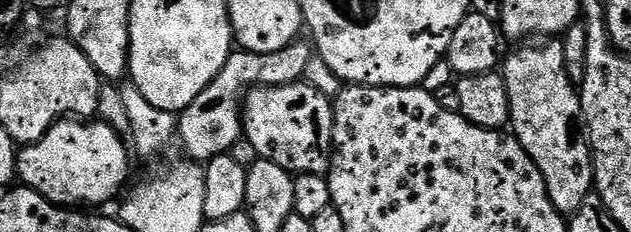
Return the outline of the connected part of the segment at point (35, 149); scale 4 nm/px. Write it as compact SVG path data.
M63 119L36 143L21 146L17 180L53 205L98 207L94 205L112 200L130 173L130 153L121 135L108 122L98 120Z

